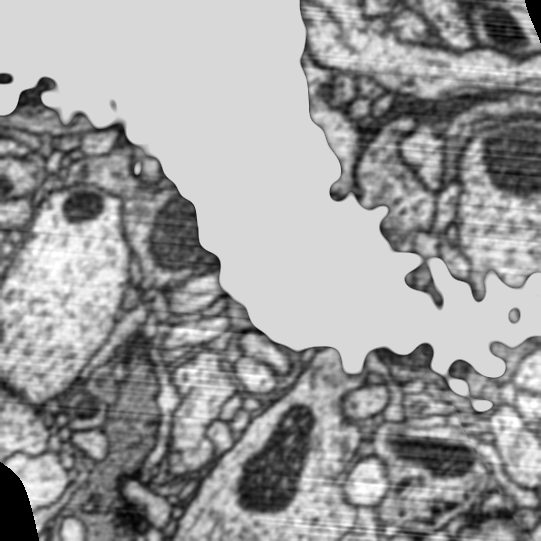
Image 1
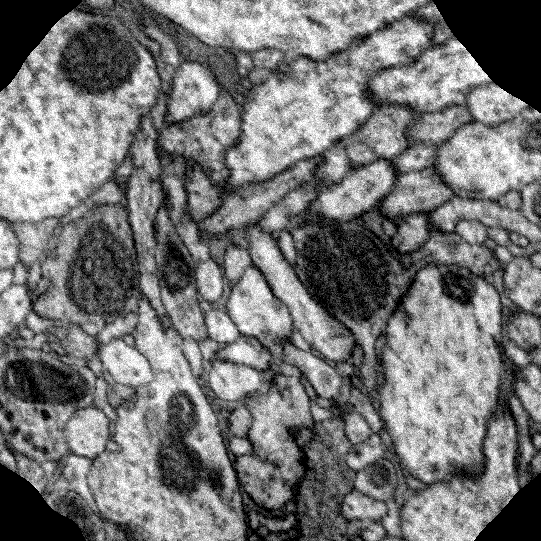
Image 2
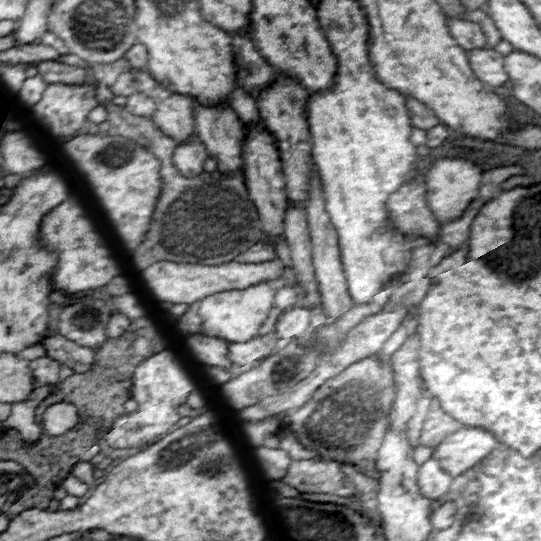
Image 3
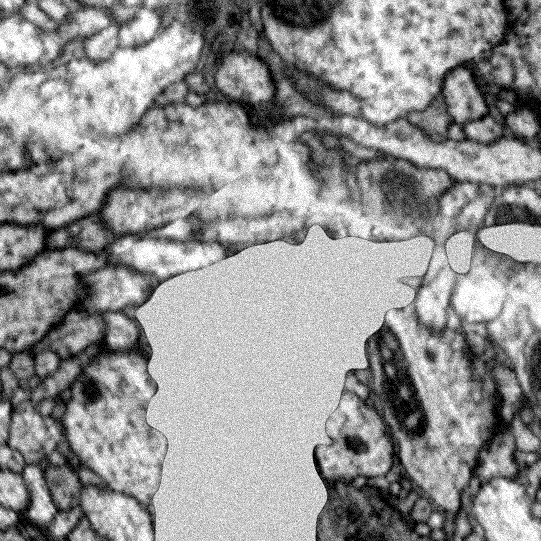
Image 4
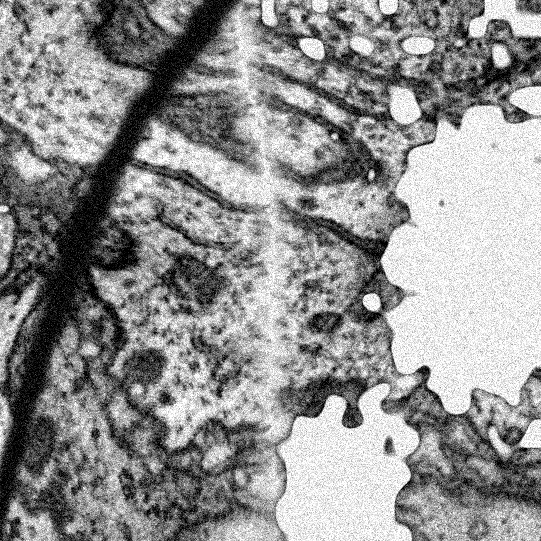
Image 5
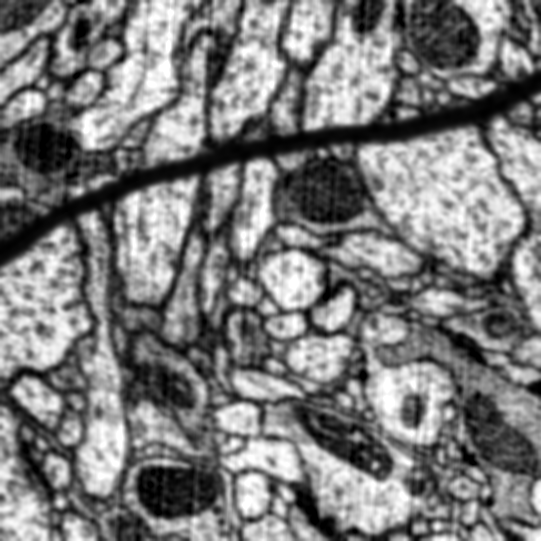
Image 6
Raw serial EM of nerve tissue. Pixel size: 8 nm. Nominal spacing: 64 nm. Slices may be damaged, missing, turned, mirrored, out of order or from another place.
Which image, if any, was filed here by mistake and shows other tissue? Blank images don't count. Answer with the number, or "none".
5

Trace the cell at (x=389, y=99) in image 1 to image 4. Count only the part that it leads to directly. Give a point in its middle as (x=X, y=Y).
(x=197, y=83)

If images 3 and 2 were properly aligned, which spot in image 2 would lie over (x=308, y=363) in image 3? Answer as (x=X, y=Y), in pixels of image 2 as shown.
(x=165, y=263)

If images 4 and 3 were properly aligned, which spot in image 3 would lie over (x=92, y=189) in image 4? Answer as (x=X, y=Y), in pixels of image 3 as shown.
(x=302, y=77)

